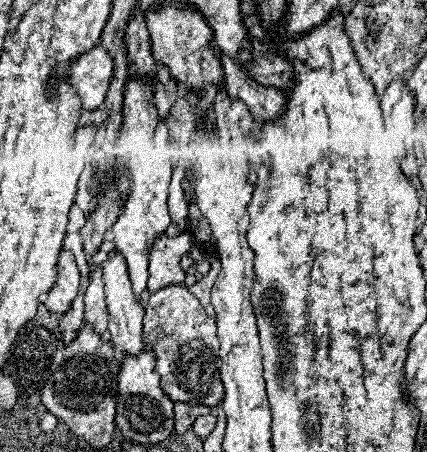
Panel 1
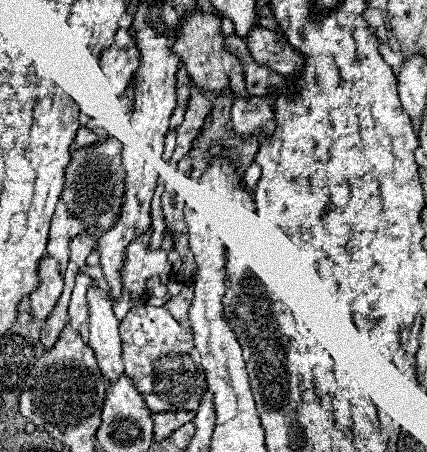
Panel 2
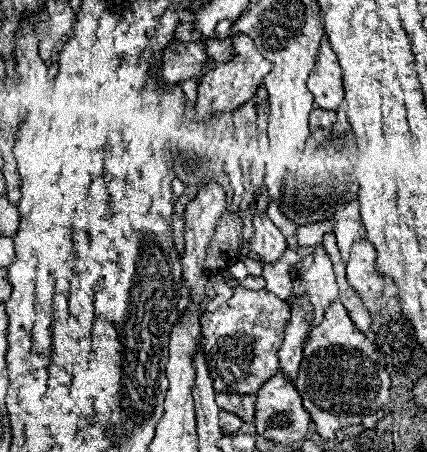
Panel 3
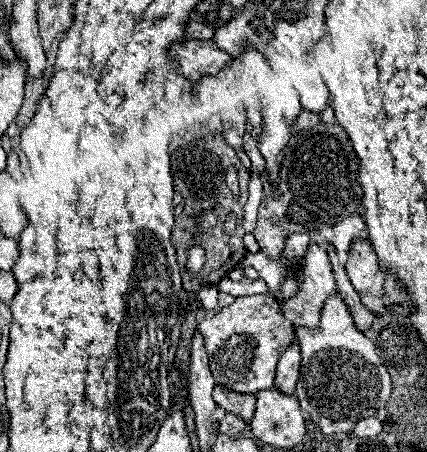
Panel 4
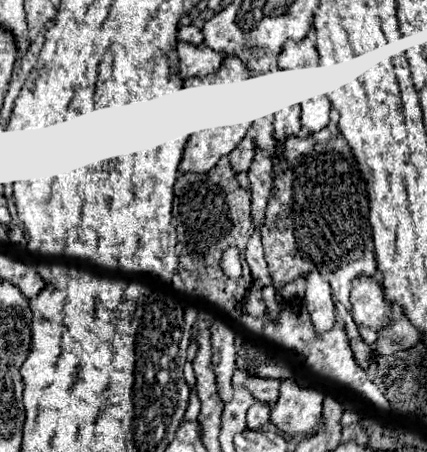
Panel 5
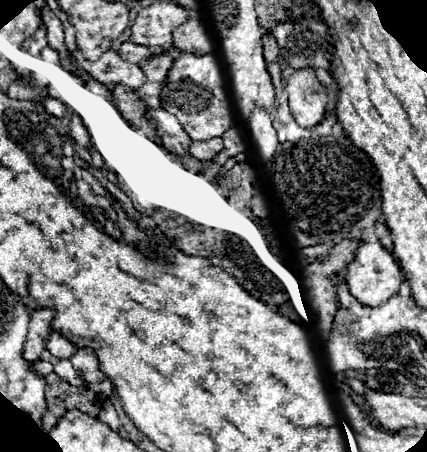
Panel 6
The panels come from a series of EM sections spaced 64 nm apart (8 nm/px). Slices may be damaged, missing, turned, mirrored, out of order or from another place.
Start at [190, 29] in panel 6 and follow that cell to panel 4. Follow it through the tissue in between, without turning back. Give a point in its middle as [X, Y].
[287, 365]

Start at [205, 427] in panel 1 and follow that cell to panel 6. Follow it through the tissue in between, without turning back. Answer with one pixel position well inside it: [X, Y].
[131, 52]

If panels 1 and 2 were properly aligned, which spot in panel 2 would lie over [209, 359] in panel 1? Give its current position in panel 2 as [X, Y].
[190, 372]

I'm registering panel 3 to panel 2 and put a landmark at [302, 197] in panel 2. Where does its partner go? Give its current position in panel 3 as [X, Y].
[131, 210]

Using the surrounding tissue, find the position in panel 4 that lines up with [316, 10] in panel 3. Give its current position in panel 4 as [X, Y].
[316, 6]

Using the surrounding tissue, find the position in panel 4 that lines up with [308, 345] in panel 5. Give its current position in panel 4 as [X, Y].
[306, 300]

